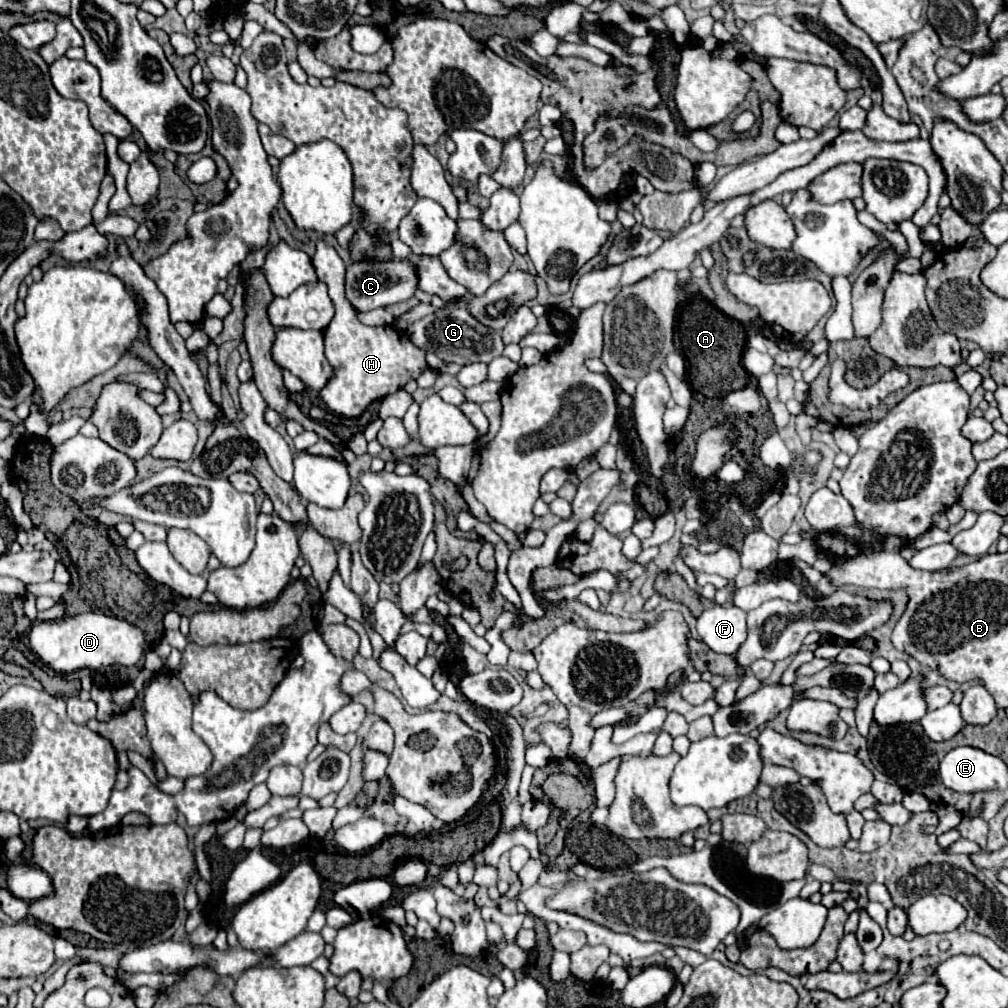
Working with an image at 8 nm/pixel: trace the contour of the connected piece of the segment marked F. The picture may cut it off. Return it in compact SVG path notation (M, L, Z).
M713 605L697 617L697 631L713 651L735 655L747 639L745 619L747 613L735 605Z

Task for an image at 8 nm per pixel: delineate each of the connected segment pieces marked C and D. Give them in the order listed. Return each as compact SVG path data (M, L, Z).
M391 259L391 263L349 263L347 267L347 283L345 283L345 295L351 301L353 307L359 311L371 311L377 307L387 307L391 303L407 301L413 297L417 289L417 275L415 265L409 259L397 261Z
M79 613L57 621L35 621L27 633L31 651L57 673L99 669L107 665L135 665L143 655L143 631L125 619L103 613Z

